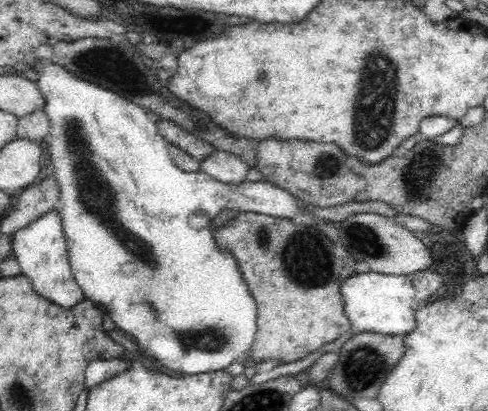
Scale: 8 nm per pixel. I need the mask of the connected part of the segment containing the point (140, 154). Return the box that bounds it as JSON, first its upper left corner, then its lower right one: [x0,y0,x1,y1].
[32,60,308,391]

